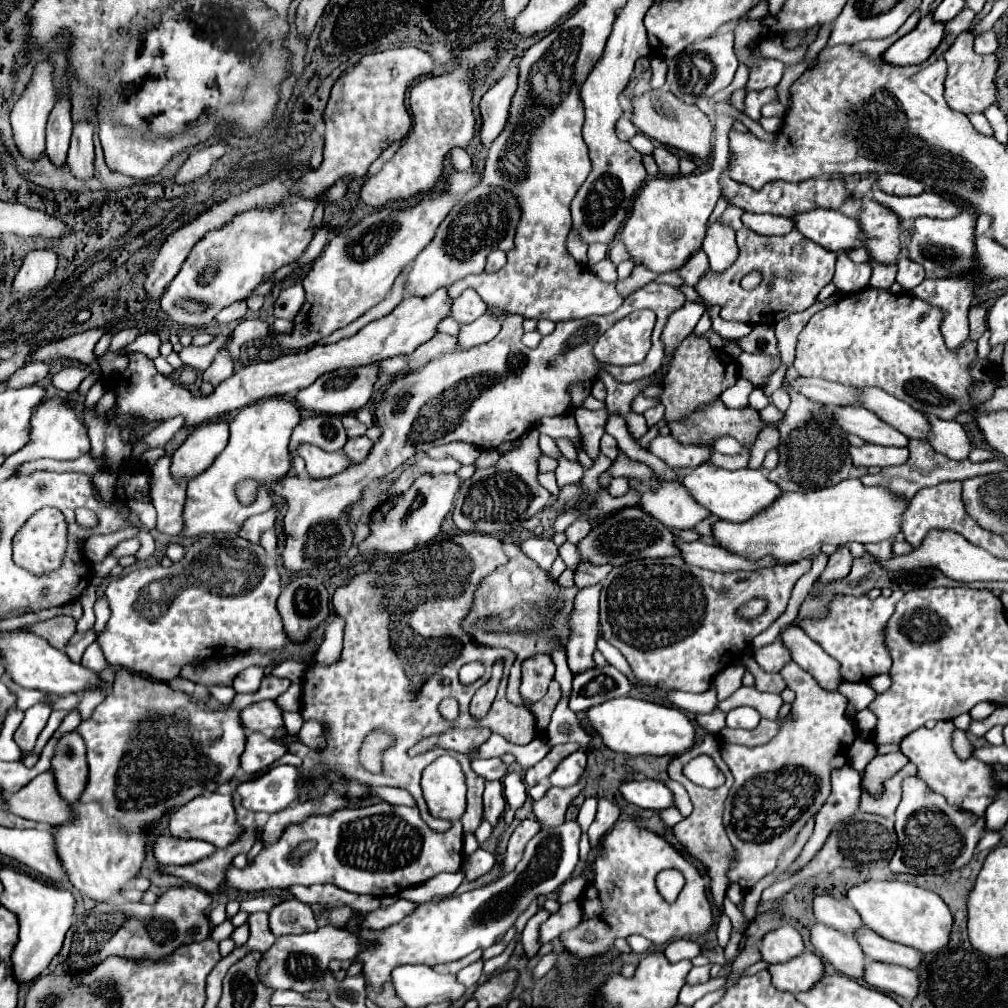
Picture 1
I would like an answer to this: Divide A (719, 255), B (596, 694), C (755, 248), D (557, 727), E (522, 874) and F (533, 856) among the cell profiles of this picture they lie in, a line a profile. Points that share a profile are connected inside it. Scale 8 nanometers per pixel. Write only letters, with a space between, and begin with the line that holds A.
A
B
C
D
E F

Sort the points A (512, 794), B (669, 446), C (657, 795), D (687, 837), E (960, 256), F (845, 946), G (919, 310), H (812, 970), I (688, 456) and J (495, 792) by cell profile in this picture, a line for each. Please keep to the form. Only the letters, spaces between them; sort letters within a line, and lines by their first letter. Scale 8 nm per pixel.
A
B I
C
D
E
F
G
H
J

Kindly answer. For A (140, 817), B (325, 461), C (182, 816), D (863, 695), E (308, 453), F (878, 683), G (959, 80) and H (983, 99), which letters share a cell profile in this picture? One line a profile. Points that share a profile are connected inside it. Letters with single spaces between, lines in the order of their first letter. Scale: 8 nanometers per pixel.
A
B E
C
D
F
G H

